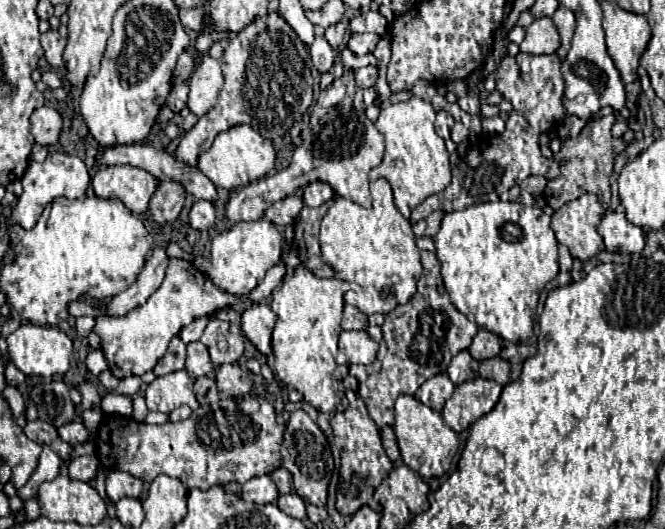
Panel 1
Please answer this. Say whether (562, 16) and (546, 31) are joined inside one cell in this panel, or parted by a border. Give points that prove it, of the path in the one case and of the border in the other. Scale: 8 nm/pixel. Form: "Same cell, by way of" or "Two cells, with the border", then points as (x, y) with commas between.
Two cells, with the border (551, 17), (552, 22), (554, 22), (554, 24), (556, 25), (556, 28), (558, 29), (558, 32), (560, 33), (562, 39), (561, 48), (556, 53)

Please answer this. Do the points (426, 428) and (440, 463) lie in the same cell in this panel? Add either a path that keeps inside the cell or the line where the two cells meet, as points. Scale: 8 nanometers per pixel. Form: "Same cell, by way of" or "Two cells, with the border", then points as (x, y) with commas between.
Same cell, by way of (431, 447)

